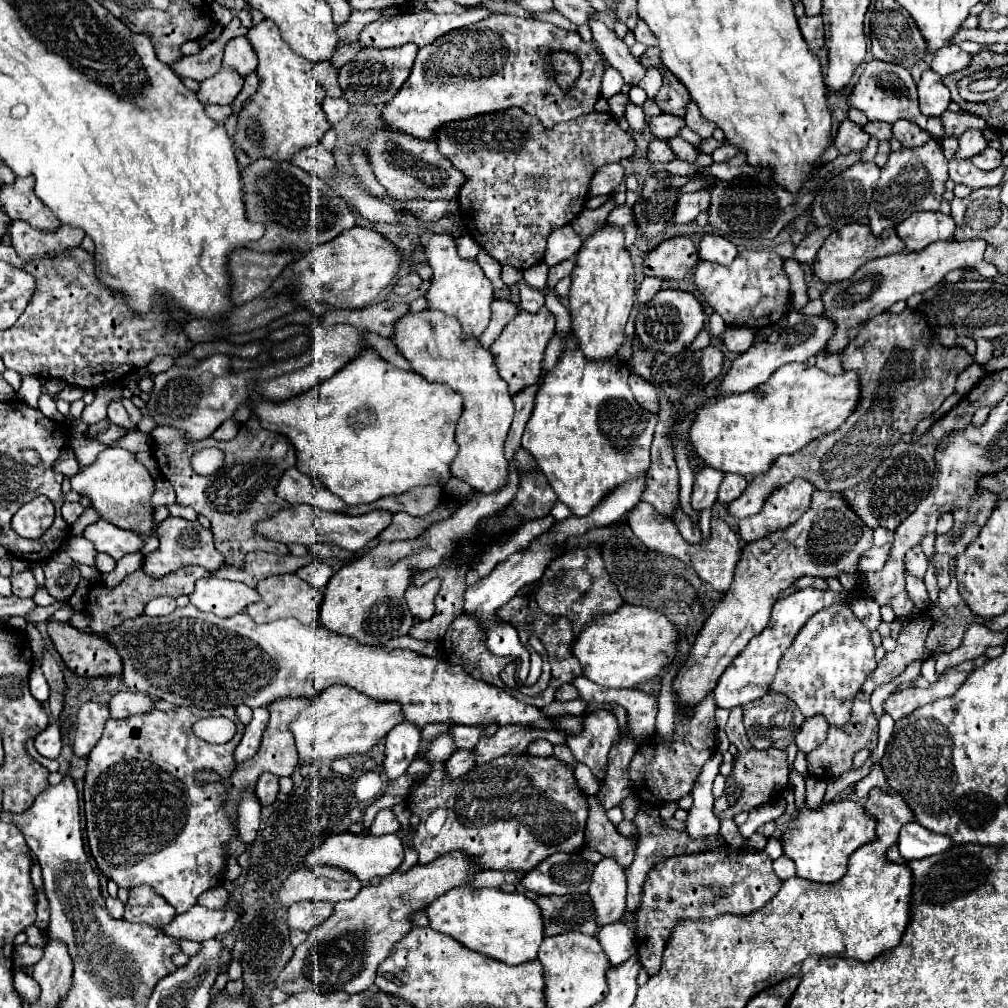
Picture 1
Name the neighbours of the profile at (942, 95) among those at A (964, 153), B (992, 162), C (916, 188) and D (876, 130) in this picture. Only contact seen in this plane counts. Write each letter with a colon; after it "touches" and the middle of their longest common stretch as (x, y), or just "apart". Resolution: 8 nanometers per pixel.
A: apart
B: apart
C: apart
D: apart

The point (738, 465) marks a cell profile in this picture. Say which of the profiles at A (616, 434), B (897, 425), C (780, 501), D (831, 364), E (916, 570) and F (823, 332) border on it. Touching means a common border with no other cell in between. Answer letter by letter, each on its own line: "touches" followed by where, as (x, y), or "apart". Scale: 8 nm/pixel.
A: apart
B: touches (825, 434)
C: apart
D: touches (827, 372)
E: apart
F: touches (763, 382)

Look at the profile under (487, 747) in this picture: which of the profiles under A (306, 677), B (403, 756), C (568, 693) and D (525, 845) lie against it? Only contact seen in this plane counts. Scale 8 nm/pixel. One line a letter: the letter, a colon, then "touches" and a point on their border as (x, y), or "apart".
A: touches (534, 729)
B: apart
C: apart
D: touches (499, 756)

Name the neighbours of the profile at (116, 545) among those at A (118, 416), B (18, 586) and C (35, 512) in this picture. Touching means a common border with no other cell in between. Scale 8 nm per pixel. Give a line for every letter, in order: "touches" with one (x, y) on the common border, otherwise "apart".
A: apart
B: apart
C: apart

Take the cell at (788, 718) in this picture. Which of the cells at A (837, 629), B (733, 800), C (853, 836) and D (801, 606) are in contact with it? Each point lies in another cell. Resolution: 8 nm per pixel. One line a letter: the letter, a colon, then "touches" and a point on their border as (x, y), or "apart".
A: touches (791, 701)
B: touches (746, 733)
C: apart
D: touches (756, 699)

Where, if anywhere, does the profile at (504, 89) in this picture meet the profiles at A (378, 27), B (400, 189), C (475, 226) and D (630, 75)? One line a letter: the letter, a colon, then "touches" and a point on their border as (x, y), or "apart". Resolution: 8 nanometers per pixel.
A: touches (455, 29)
B: touches (408, 134)
C: touches (506, 110)
D: touches (599, 51)

